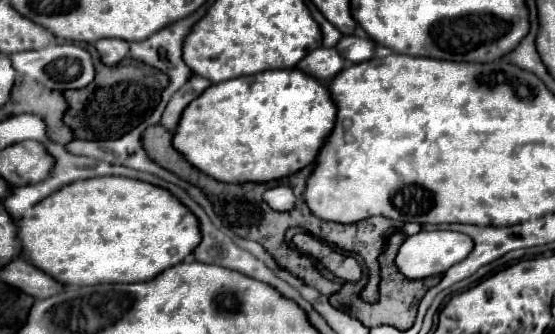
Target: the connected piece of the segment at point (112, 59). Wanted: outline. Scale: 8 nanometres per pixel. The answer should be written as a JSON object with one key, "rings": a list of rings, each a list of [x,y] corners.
{"rings":[[[100,39],[96,41],[96,49],[102,57],[102,63],[106,65],[116,65],[130,49],[130,43],[124,39]]]}

